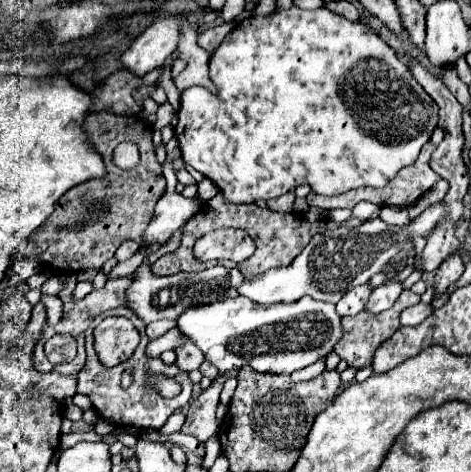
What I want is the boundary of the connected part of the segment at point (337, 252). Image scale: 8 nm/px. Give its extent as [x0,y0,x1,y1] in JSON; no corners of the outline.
[238,201,446,305]

